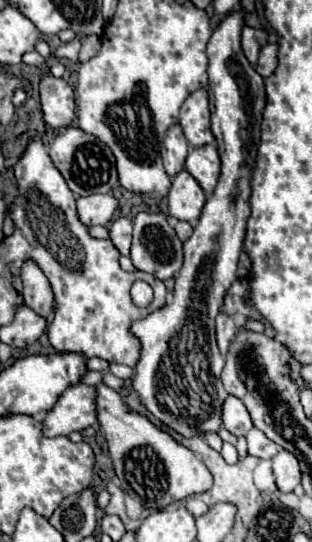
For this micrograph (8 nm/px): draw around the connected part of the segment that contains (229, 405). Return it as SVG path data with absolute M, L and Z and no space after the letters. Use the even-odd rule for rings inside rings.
M231 394L221 406L221 420L223 420L223 428L227 428L235 436L245 436L253 428L253 422L245 404Z

